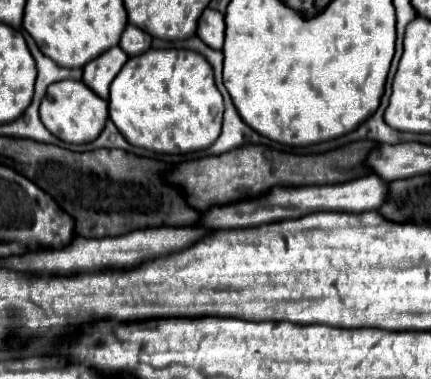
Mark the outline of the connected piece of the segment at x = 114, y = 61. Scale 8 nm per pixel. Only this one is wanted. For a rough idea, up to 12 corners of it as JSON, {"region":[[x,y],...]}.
{"region":[[114,46],[84,66],[82,82],[108,100],[126,60]]}

